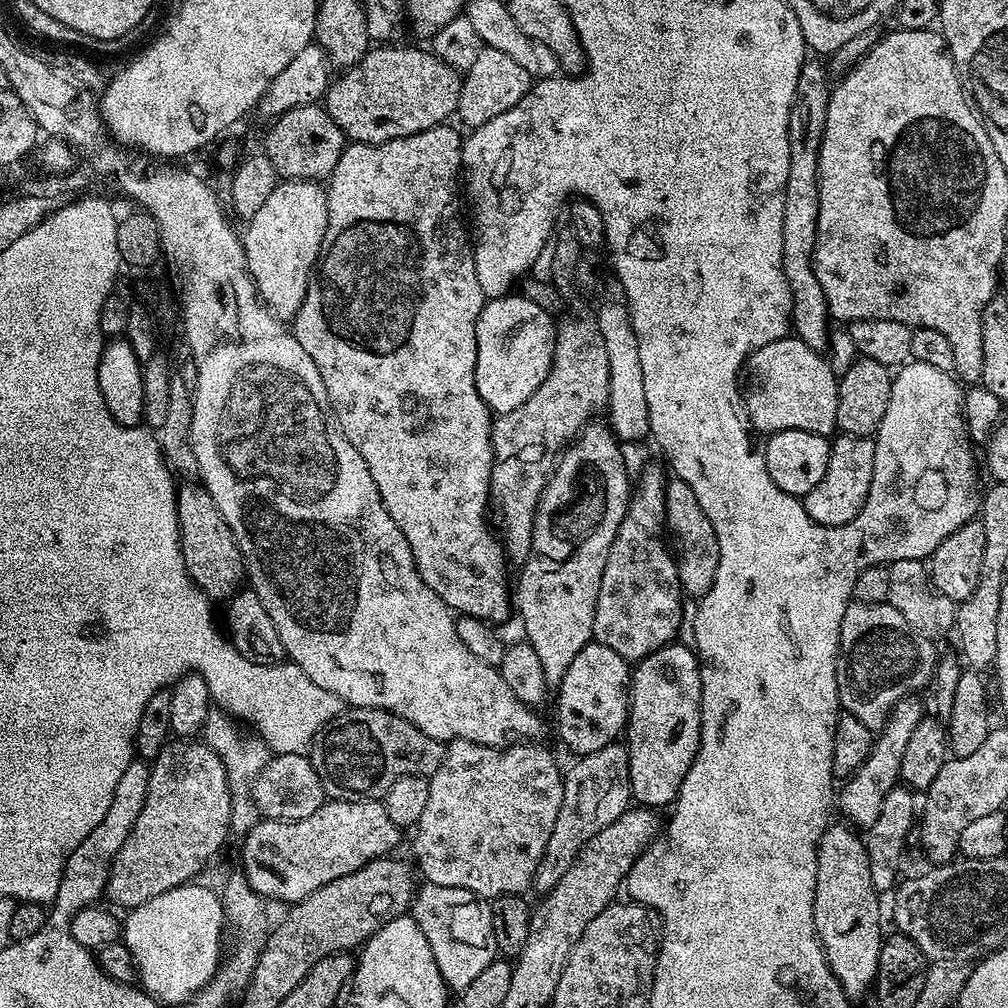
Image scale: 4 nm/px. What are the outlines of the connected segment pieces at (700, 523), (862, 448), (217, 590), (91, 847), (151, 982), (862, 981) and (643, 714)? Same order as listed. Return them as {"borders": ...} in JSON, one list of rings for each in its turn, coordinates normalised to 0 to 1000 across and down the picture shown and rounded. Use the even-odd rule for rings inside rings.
{"borders":[[[[670,474],[663,477],[661,490],[662,527],[665,529],[666,539],[669,541],[669,555],[675,582],[683,593],[699,591],[708,581],[708,569],[712,569],[712,534],[708,530],[708,522],[704,522],[704,514],[700,514],[700,506],[692,502],[692,494],[688,486],[681,482],[681,478]]],[[[833,431],[824,438],[825,445],[819,458],[819,470],[815,470],[815,478],[812,478],[812,482],[808,482],[808,486],[804,486],[796,494],[800,510],[804,510],[808,519],[826,524],[842,520],[852,510],[863,490],[863,482],[869,469],[868,441],[868,436],[859,433]]],[[[183,478],[176,483],[175,509],[179,518],[179,544],[183,561],[190,575],[211,596],[229,594],[239,584],[244,573],[242,552],[235,542],[230,524],[220,514],[201,479]]],[[[132,752],[129,760],[125,760],[121,767],[121,773],[113,784],[113,796],[109,796],[109,804],[105,804],[105,812],[85,827],[85,832],[78,837],[65,851],[65,863],[62,863],[62,875],[58,875],[58,887],[54,894],[54,901],[63,908],[63,911],[70,911],[80,899],[91,899],[96,896],[98,889],[104,888],[109,863],[117,843],[121,843],[121,835],[125,835],[125,827],[137,815],[137,808],[141,808],[141,799],[145,797],[145,784],[149,776],[151,763],[148,755]]],[[[198,875],[165,883],[165,887],[157,887],[157,891],[141,895],[141,899],[126,902],[121,913],[121,932],[139,961],[138,975],[163,998],[186,997],[196,982],[210,973],[220,955],[223,925],[222,894]]],[[[822,816],[821,824],[810,841],[810,882],[808,883],[808,919],[810,930],[817,940],[817,949],[823,962],[831,970],[835,982],[843,990],[853,988],[864,981],[869,974],[871,946],[873,945],[873,893],[863,875],[863,851],[852,824],[846,823],[840,816]]],[[[668,637],[630,656],[625,667],[622,730],[626,793],[648,804],[666,799],[694,743],[694,656],[684,640]]]]}

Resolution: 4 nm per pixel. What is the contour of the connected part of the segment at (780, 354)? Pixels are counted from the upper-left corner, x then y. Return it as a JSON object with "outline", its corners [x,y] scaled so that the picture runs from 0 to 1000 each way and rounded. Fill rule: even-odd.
{"outline":[[[789,332],[760,339],[744,354],[750,382],[740,389],[740,404],[745,424],[751,430],[776,427],[800,427],[804,431],[824,434],[830,428],[831,374],[814,350],[804,347]]]}

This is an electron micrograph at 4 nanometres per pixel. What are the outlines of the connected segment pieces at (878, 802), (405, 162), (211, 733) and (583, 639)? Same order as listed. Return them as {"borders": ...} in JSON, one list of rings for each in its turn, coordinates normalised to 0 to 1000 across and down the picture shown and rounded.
{"borders":[[[[898,692],[885,704],[884,710],[872,723],[871,733],[866,737],[859,756],[844,770],[836,775],[837,783],[831,786],[831,806],[833,806],[842,818],[850,822],[859,823],[871,815],[871,808],[875,804],[875,795],[885,782],[890,781],[893,774],[893,761],[895,760],[895,747],[903,737],[903,728],[911,720],[911,716],[918,713],[919,706],[909,692]]],[[[437,122],[429,128],[419,129],[417,132],[407,133],[403,136],[396,136],[394,139],[383,140],[381,143],[359,143],[346,142],[341,148],[339,157],[335,157],[335,165],[331,165],[328,175],[323,180],[323,189],[325,191],[325,223],[323,224],[323,232],[321,239],[317,245],[317,257],[314,258],[312,267],[312,273],[307,277],[306,287],[304,288],[304,296],[300,300],[300,304],[292,314],[292,331],[296,335],[296,339],[300,343],[300,347],[304,347],[304,351],[308,351],[308,356],[312,358],[312,363],[315,363],[315,371],[319,371],[319,383],[323,383],[323,391],[325,398],[333,411],[333,418],[337,421],[339,431],[343,431],[345,438],[351,442],[351,446],[355,446],[355,450],[359,450],[359,458],[363,458],[363,462],[367,466],[367,474],[371,474],[371,482],[375,482],[375,490],[379,490],[379,498],[383,502],[383,506],[387,510],[387,514],[391,514],[391,522],[395,522],[395,526],[399,526],[399,530],[403,534],[403,538],[407,538],[407,550],[411,550],[411,558],[415,569],[419,573],[419,577],[423,577],[423,581],[427,581],[427,585],[431,585],[431,589],[435,589],[435,593],[438,593],[438,597],[442,597],[442,601],[447,603],[449,608],[458,611],[469,611],[475,615],[483,615],[485,617],[493,617],[492,615],[500,615],[504,611],[504,603],[506,607],[506,571],[504,575],[504,563],[502,559],[502,549],[500,541],[495,535],[484,525],[484,516],[480,511],[486,508],[486,474],[488,473],[488,419],[489,410],[482,403],[482,399],[478,399],[478,395],[472,386],[470,379],[470,363],[472,362],[472,324],[474,323],[474,315],[478,312],[482,295],[474,282],[474,270],[471,267],[471,252],[469,250],[469,239],[466,237],[465,227],[462,225],[462,218],[456,215],[456,200],[458,204],[458,194],[454,189],[454,176],[458,171],[458,135],[452,132],[450,128],[443,122]]],[[[212,704],[204,712],[200,734],[201,737],[212,744],[212,748],[216,748],[216,752],[224,764],[228,788],[230,789],[229,824],[233,828],[235,825],[235,830],[241,831],[256,816],[254,797],[250,791],[250,778],[254,774],[256,767],[267,756],[267,740],[259,730],[254,729],[253,725],[243,724],[231,711],[221,704]]],[[[585,419],[580,423],[578,429],[571,434],[569,439],[553,455],[552,462],[545,472],[542,482],[536,491],[536,497],[532,503],[532,514],[528,523],[528,548],[518,557],[515,563],[516,572],[510,575],[510,603],[516,606],[516,615],[520,618],[520,627],[522,637],[526,641],[530,641],[530,645],[534,648],[534,653],[538,656],[538,669],[542,669],[542,677],[545,684],[555,684],[558,673],[562,669],[562,665],[565,665],[565,657],[569,657],[569,653],[573,653],[573,645],[577,645],[583,639],[588,638],[589,632],[589,613],[591,612],[591,602],[593,601],[593,581],[597,577],[597,565],[601,565],[601,554],[605,550],[605,542],[609,538],[609,534],[613,530],[613,522],[617,522],[617,514],[623,509],[623,498],[629,487],[628,481],[625,479],[625,473],[621,462],[617,458],[617,446],[615,445],[616,438],[612,437],[607,430],[606,424],[602,420]]]]}

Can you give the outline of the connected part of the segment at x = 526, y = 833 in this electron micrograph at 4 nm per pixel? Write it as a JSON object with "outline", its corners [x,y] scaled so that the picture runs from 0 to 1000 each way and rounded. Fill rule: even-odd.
{"outline":[[[450,734],[443,739],[440,747],[440,755],[432,768],[427,771],[427,792],[423,796],[423,805],[419,812],[413,816],[409,833],[409,845],[413,848],[411,852],[412,860],[416,868],[426,877],[435,879],[450,879],[451,881],[461,881],[470,886],[471,889],[481,891],[491,891],[500,886],[511,886],[515,877],[522,878],[529,868],[529,862],[535,859],[535,853],[542,843],[550,815],[554,812],[555,801],[559,796],[559,776],[558,762],[548,755],[548,750],[537,739],[532,736],[509,736],[503,740],[489,740],[487,738],[475,738],[465,734]]]}

